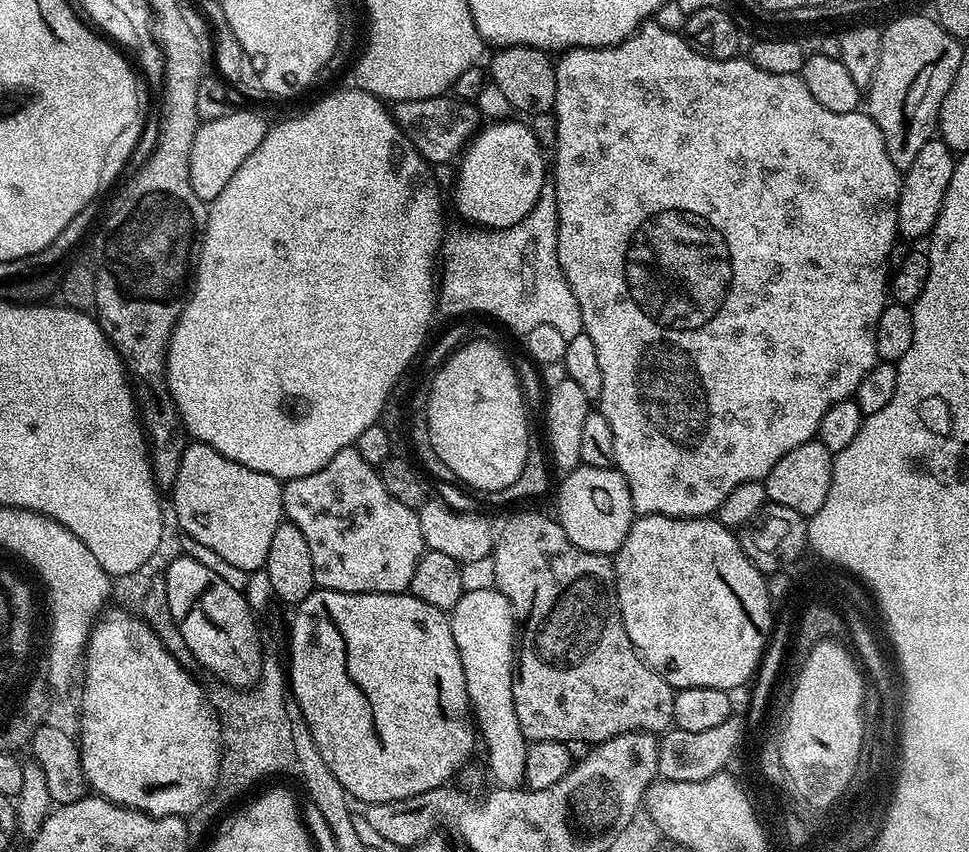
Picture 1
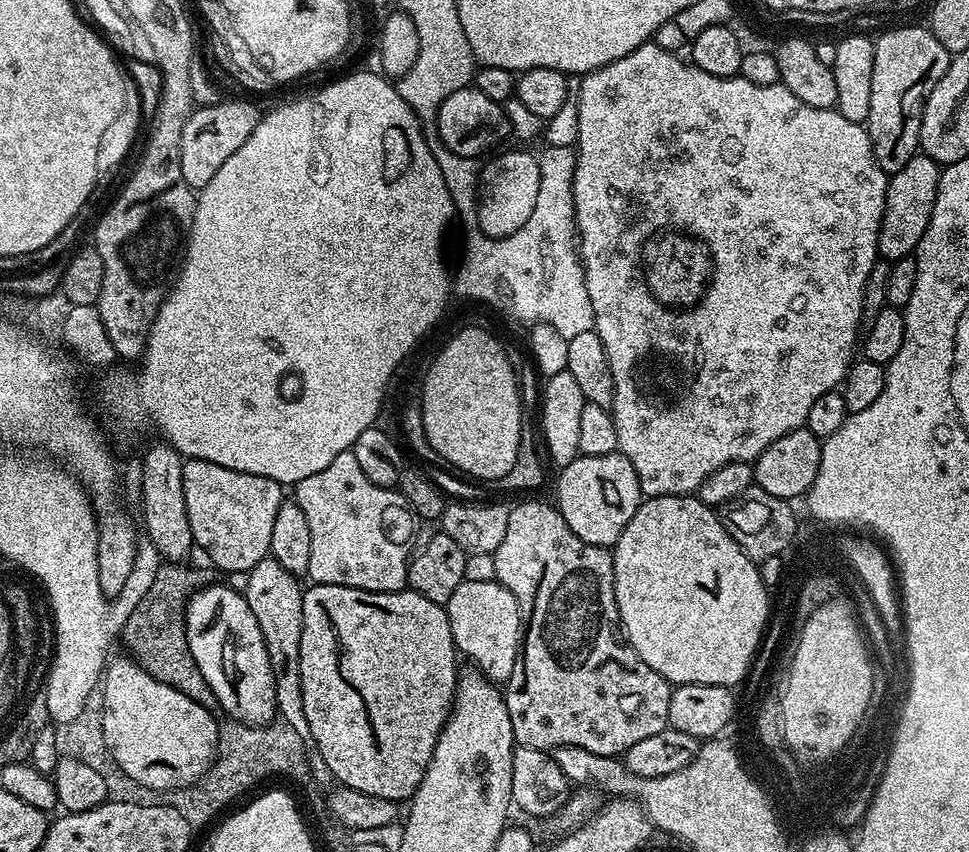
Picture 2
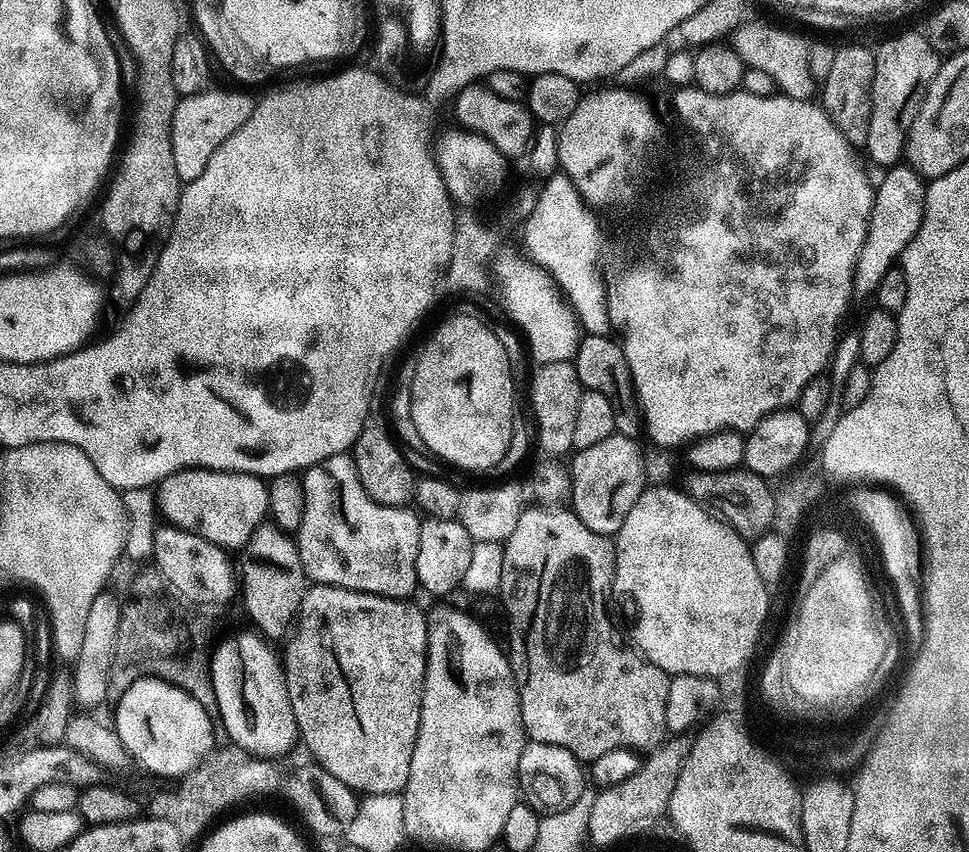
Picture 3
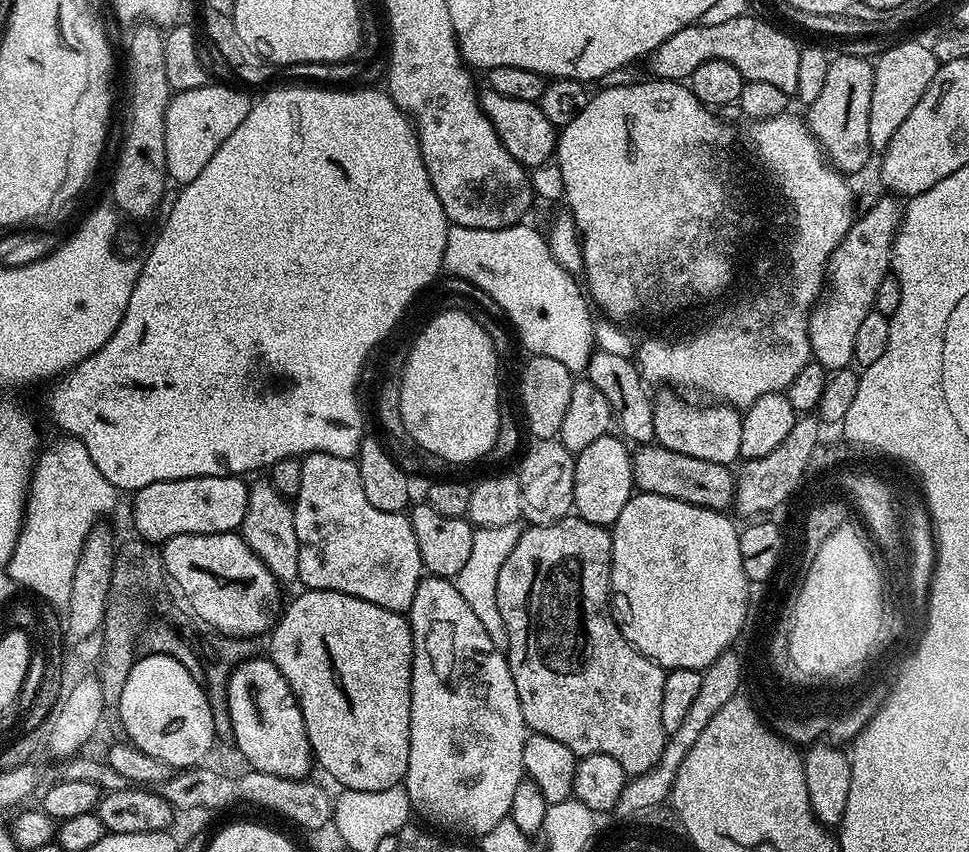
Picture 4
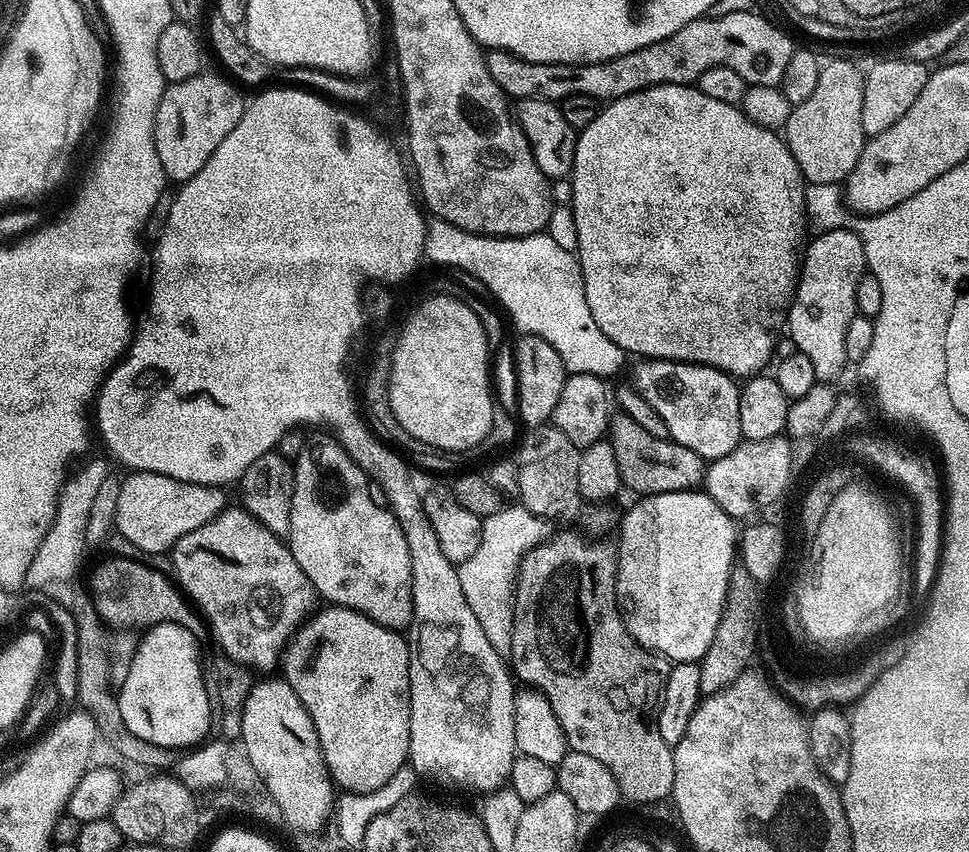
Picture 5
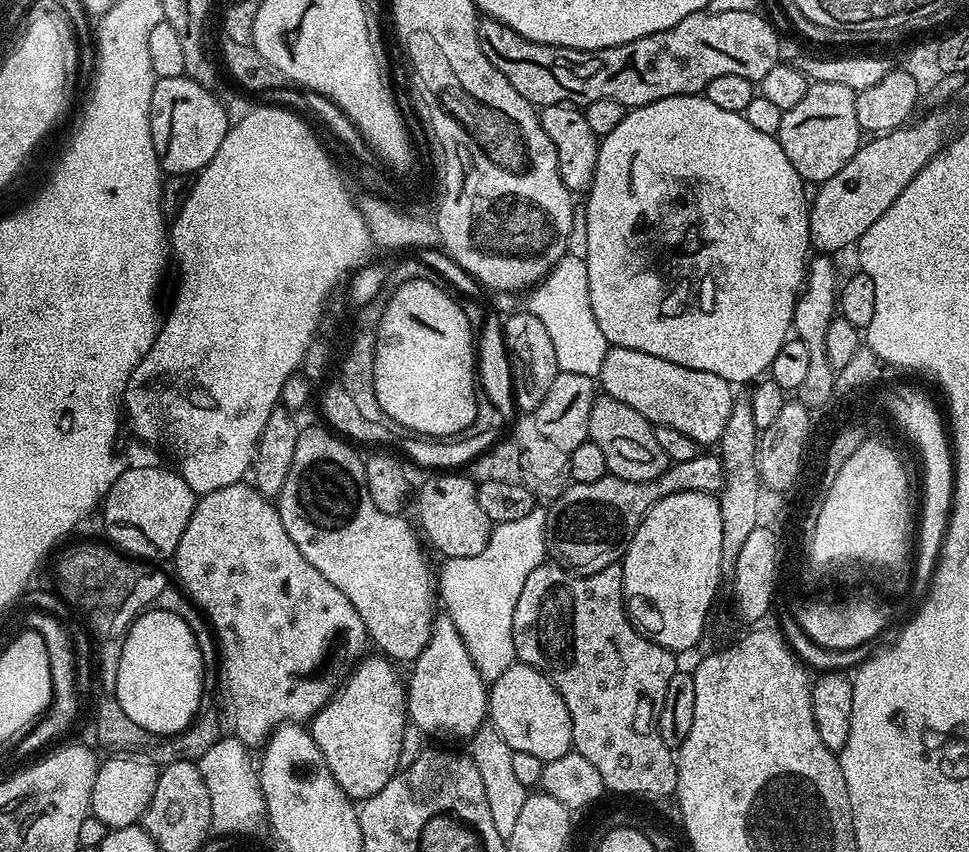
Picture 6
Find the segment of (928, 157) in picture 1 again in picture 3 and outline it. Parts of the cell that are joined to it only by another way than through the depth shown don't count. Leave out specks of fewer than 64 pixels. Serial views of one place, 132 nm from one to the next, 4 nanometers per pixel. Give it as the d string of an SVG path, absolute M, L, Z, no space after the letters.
M893 166L883 173L884 181L879 181L878 187L874 192L872 201L872 213L868 219L868 233L864 239L862 250L858 254L858 262L856 263L856 283L855 291L875 293L878 282L882 282L882 274L886 274L886 270L890 270L904 255L906 246L914 238L914 234L918 234L918 226L924 217L924 190L926 187L925 177L921 176L915 168L911 166Z

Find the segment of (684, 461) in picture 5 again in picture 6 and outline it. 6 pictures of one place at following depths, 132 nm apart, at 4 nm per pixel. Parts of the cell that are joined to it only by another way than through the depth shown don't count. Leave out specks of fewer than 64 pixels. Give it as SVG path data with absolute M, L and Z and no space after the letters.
M597 395L594 406L590 410L590 426L588 427L588 439L594 442L594 446L602 449L602 454L606 454L606 466L609 473L617 476L620 480L629 480L630 482L647 482L658 478L668 469L670 461L666 454L662 454L662 446L658 446L658 438L654 438L654 427L638 410L630 410L626 402L618 402L618 398Z

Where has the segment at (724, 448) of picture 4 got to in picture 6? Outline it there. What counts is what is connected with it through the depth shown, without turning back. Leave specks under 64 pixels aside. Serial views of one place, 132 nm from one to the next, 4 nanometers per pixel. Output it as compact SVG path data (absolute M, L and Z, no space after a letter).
M609 347L598 384L603 395L626 402L630 410L638 410L638 414L645 416L653 425L665 424L674 426L674 430L682 430L682 434L694 438L701 446L715 445L719 441L726 418L730 418L734 399L733 385L718 378L718 374L690 370L686 366L666 362L666 358L654 358L654 354L642 354L642 350L629 348Z

